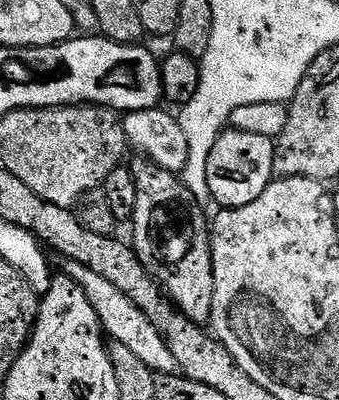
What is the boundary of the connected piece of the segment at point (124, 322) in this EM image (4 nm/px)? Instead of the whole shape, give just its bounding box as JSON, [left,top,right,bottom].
[64,260,178,375]

